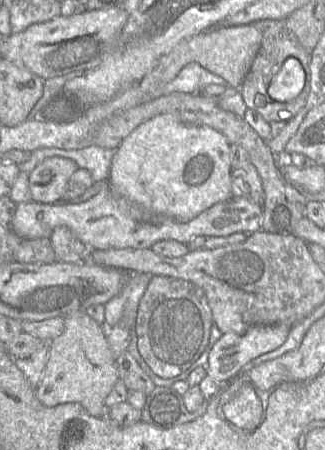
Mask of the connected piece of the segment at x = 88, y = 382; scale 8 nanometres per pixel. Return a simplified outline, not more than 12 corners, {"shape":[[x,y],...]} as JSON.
{"shape":[[65,317],[36,397],[94,417],[118,381],[102,325]]}

